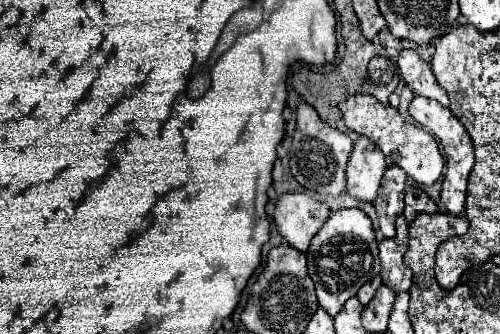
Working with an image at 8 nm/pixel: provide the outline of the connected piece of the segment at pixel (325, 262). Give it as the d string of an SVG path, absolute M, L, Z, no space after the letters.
M358 208L332 212L308 248L308 272L316 284L320 308L324 308L330 316L336 316L348 298L356 296L368 280L380 274L378 244L372 220Z

